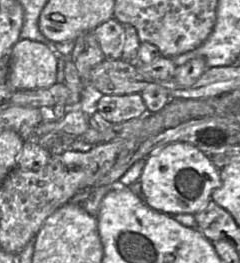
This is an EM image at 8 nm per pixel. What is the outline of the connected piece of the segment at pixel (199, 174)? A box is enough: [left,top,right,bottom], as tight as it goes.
[138,142,221,215]

